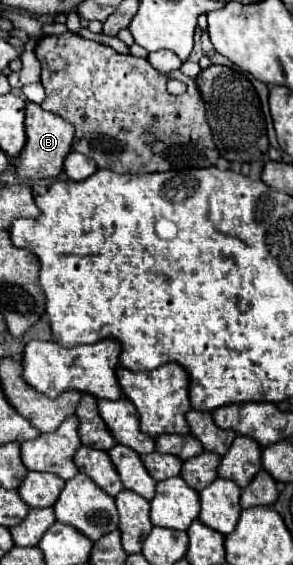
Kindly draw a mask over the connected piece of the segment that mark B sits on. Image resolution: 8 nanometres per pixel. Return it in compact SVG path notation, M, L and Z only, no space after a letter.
M28 102L26 104L26 148L16 160L16 174L22 178L52 178L58 176L64 168L64 158L72 150L74 140L74 126L68 120L60 118L54 112L46 112L40 104Z

